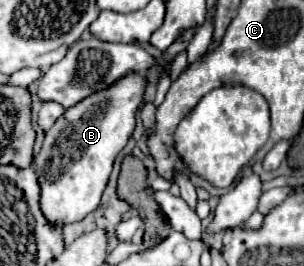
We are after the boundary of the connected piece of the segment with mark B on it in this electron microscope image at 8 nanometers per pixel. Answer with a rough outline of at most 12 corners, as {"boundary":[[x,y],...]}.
{"boundary":[[146,78],[68,108],[34,158],[52,228],[98,208]]}

